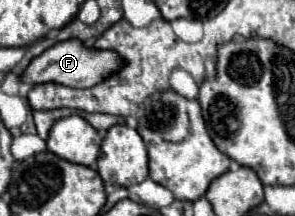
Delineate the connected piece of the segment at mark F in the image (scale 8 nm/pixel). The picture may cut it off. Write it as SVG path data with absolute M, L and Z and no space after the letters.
M70 39L70 41L62 41L56 43L54 47L46 49L42 55L34 57L34 61L30 61L30 65L26 67L26 73L22 73L20 81L26 85L44 85L44 83L56 83L56 85L66 85L66 87L94 87L96 83L100 83L104 77L108 77L110 73L118 71L122 65L120 57L112 51L96 51L86 47L84 43Z

